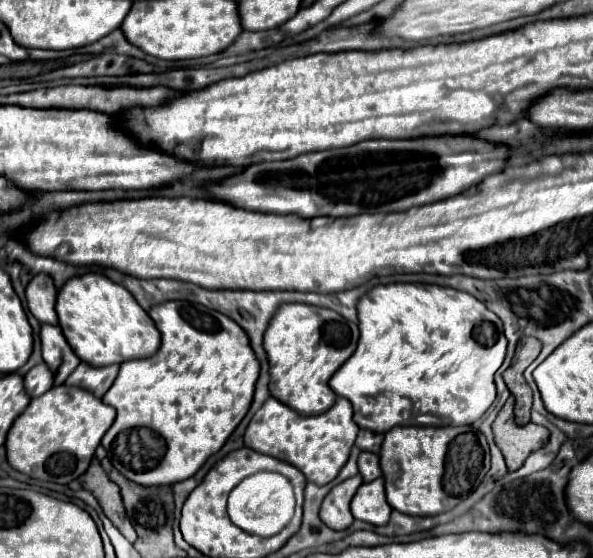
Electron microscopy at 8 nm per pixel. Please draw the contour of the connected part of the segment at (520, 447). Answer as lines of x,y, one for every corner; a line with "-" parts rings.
508,401
504,409
498,413
498,417
494,419
492,429
494,429
494,441
504,455
508,469
516,471
522,467
522,463
532,451
544,447
544,441
548,443
550,433
546,427
534,423
528,423
524,427
516,425
512,417
512,409
514,409
514,401

